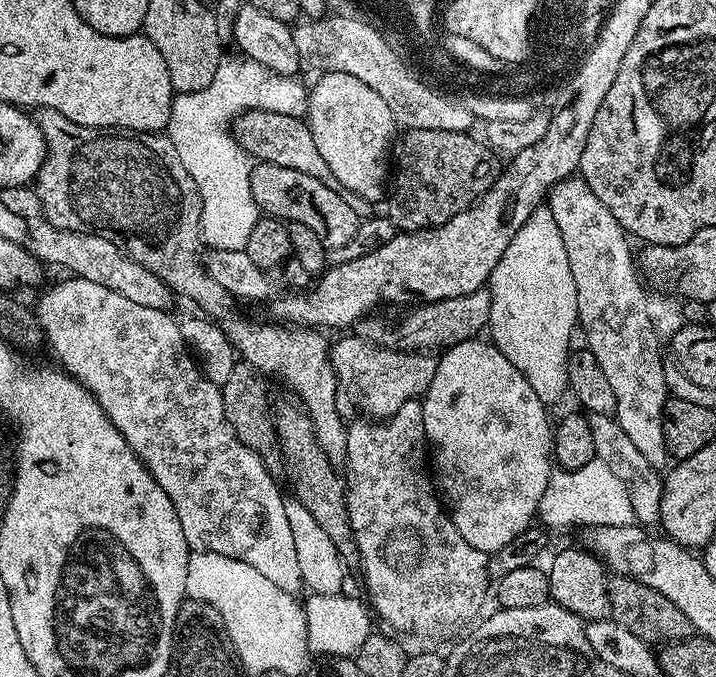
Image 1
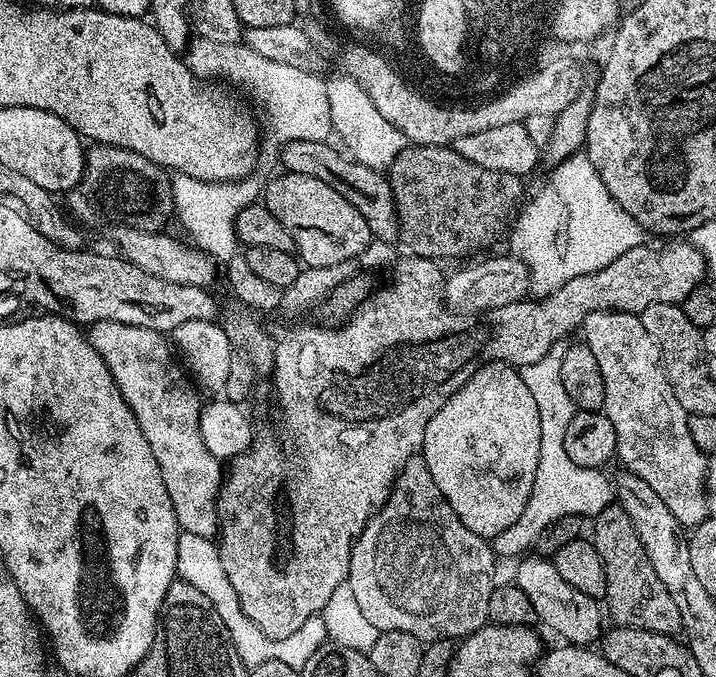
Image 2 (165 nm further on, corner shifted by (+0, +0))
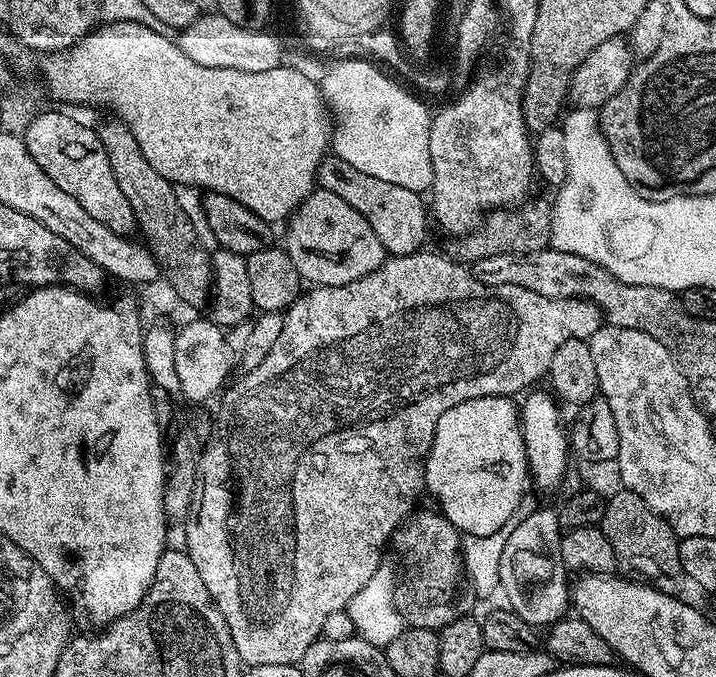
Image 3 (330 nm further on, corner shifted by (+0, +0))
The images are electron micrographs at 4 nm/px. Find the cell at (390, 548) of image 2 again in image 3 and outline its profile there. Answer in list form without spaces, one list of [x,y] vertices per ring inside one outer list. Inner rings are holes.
[[[413,511],[397,528],[394,537],[395,544],[401,547],[401,554],[416,567],[408,588],[401,587],[396,592],[395,603],[411,627],[439,630],[469,611],[460,593],[460,580],[465,579],[462,536],[439,511],[420,511]]]

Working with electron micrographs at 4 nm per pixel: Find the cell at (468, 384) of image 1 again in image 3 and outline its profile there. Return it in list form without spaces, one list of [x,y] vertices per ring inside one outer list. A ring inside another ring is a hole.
[[[483,396],[474,398],[470,402],[462,402],[458,406],[454,406],[454,410],[446,410],[446,414],[442,414],[442,418],[438,418],[438,430],[434,434],[432,448],[428,451],[428,459],[424,462],[424,482],[427,495],[432,495],[440,503],[439,511],[453,524],[457,532],[470,536],[494,534],[495,531],[502,530],[502,526],[507,524],[514,512],[525,503],[524,491],[530,488],[528,455],[524,445],[524,431],[520,429],[520,408],[517,401],[506,396]]]

